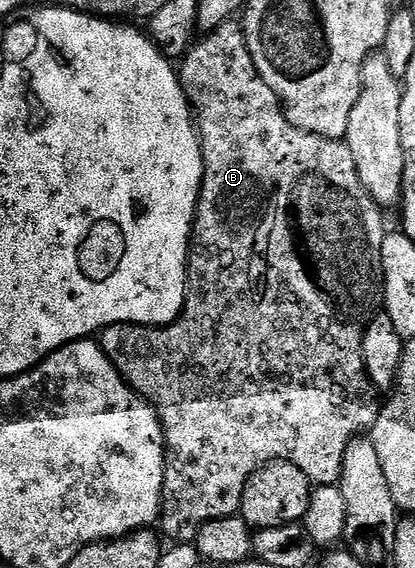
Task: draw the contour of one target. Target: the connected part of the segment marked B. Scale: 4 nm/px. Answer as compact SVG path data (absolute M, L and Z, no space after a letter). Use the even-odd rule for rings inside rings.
M235 19L227 20L225 24L218 26L213 32L201 35L199 38L201 40L198 41L199 39L197 39L189 47L178 64L180 85L186 94L188 104L192 108L196 137L200 140L200 153L202 154L202 162L204 163L204 177L202 178L202 186L200 187L200 197L196 203L196 219L192 222L192 238L188 246L188 287L184 294L184 309L182 309L180 317L173 324L165 324L163 328L115 324L114 326L105 328L98 336L100 349L107 354L108 360L116 367L120 377L125 380L133 392L137 392L140 396L144 397L155 408L156 417L160 420L160 425L164 431L164 494L160 502L158 528L165 537L168 535L172 539L172 542L176 544L193 543L198 534L198 530L202 530L202 526L206 526L208 520L218 520L227 516L237 515L240 511L240 499L242 498L242 490L246 486L246 482L263 464L271 464L273 460L285 460L294 466L298 466L298 470L302 470L302 474L306 474L306 478L313 485L339 485L340 475L342 474L342 458L346 454L346 446L350 446L350 442L357 439L363 433L360 432L363 428L364 431L371 429L372 423L376 421L378 411L378 400L376 404L377 393L374 391L374 387L371 381L368 380L368 376L364 370L362 340L364 330L374 315L372 303L375 300L377 303L378 300L380 247L382 246L386 233L384 220L380 217L382 215L382 209L379 204L375 204L372 201L367 190L360 184L358 170L354 166L354 156L350 154L348 145L344 140L327 140L321 136L311 136L309 132L300 132L284 117L280 99L274 94L274 90L270 90L270 86L266 86L266 82L260 77L258 70L254 66L254 62L250 58L250 52L246 46L246 38L244 37L243 23L237 22Z

